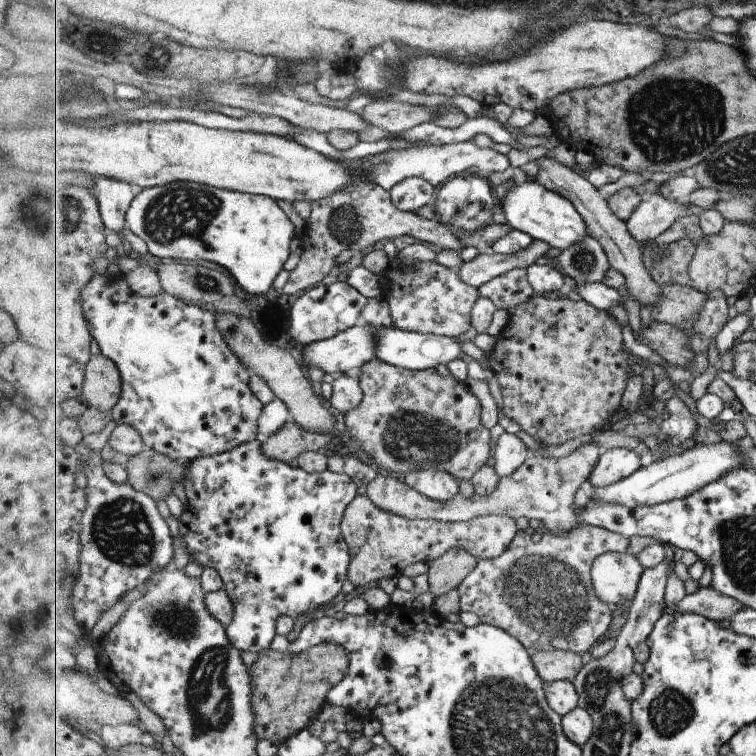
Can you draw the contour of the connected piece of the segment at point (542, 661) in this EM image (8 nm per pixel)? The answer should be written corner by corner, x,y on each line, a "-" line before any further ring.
541,651
535,653
532,658
547,685
559,680
573,681
584,669
583,658
572,651

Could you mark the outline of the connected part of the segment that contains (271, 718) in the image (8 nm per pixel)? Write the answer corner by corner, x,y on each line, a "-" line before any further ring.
325,641
301,654
278,652
273,648
263,650
249,668
257,738
281,744
303,729
307,730
327,703
329,692
345,679
349,670
349,652
335,642

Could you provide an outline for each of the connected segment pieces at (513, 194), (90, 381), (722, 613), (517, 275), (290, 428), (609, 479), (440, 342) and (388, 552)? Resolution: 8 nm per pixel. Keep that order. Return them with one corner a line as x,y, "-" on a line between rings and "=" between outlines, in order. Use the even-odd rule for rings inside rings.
527,181
525,184
513,188
504,196
501,203
508,224
513,229
529,234
534,240
543,240
551,248
565,251
567,248
571,248
573,244
581,242
585,236
589,236
587,224
576,207
563,196
547,190
538,181
=
95,351
86,365
81,401
103,412
112,411
120,402
123,386
116,363
=
709,586
700,588
694,594
688,594
673,610
679,614
699,614
709,620
721,621
733,618
743,608
746,607
735,598
729,598
=
515,268
493,278
479,288
480,297
489,298
497,309
513,310
536,294
528,280
528,270
=
290,420
277,434
262,440
261,450
267,458
288,463
291,460
297,461
305,452
321,450
335,437
333,432
323,434
305,430
297,422
=
627,448
603,450
599,464
595,466
595,472
593,476
589,476
588,482
592,486
607,486
635,474
642,467
639,451
=
377,327
377,359
382,362
405,368
406,370
429,370
439,364
446,365
452,360
461,360
461,342
457,338
440,336
432,333
422,334
414,331
400,330
398,327
=
359,494
349,504
342,523
342,533
352,554
348,580
358,587
367,586
371,582
379,583
383,578
400,578
405,575
405,570
409,566
413,566
413,564
419,562
430,564
433,560
441,558
443,554
447,554
453,548
465,548
467,552
473,554
477,559
501,557
507,552
509,546
512,546
513,540
515,540
519,532
520,528
517,520
511,518
511,516
488,515
459,522
437,521
434,519
409,519
399,514
383,510
368,495
361,496

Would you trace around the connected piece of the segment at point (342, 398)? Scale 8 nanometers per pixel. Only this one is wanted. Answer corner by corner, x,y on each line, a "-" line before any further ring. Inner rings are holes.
355,373
337,375
332,382
333,397
329,400
331,406
340,413
347,414
357,408
364,400
364,393
360,380

